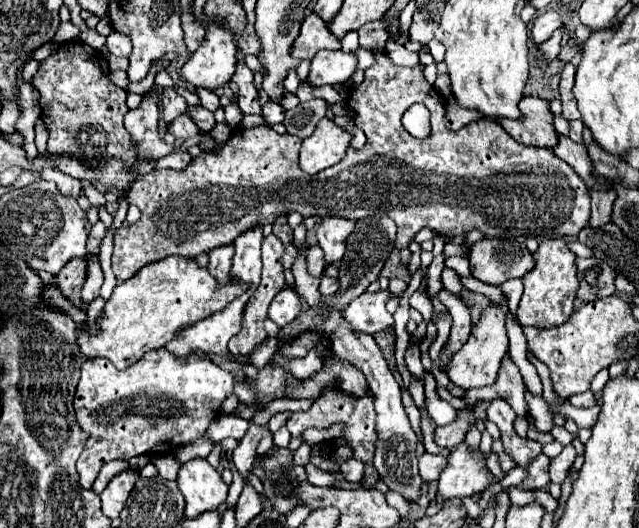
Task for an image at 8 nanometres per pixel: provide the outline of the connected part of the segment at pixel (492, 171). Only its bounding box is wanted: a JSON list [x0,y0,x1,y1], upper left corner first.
[113,51,589,281]

